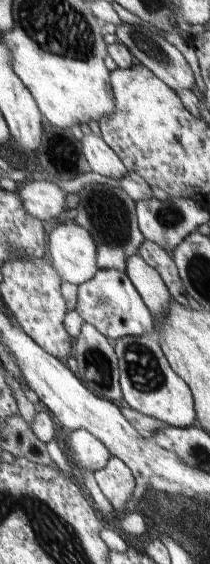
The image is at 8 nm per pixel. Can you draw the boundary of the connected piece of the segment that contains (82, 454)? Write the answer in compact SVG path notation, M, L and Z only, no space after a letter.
M77 429L70 434L70 450L84 466L92 471L105 468L108 460L113 457L109 449L88 430Z

